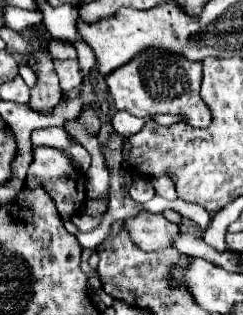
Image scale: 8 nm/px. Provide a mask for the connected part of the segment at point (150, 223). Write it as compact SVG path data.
M142 212L130 220L124 222L126 230L130 230L130 236L138 244L138 248L152 252L152 250L162 250L166 246L172 246L170 238L172 234L178 234L178 226L168 222L162 214L150 214Z

